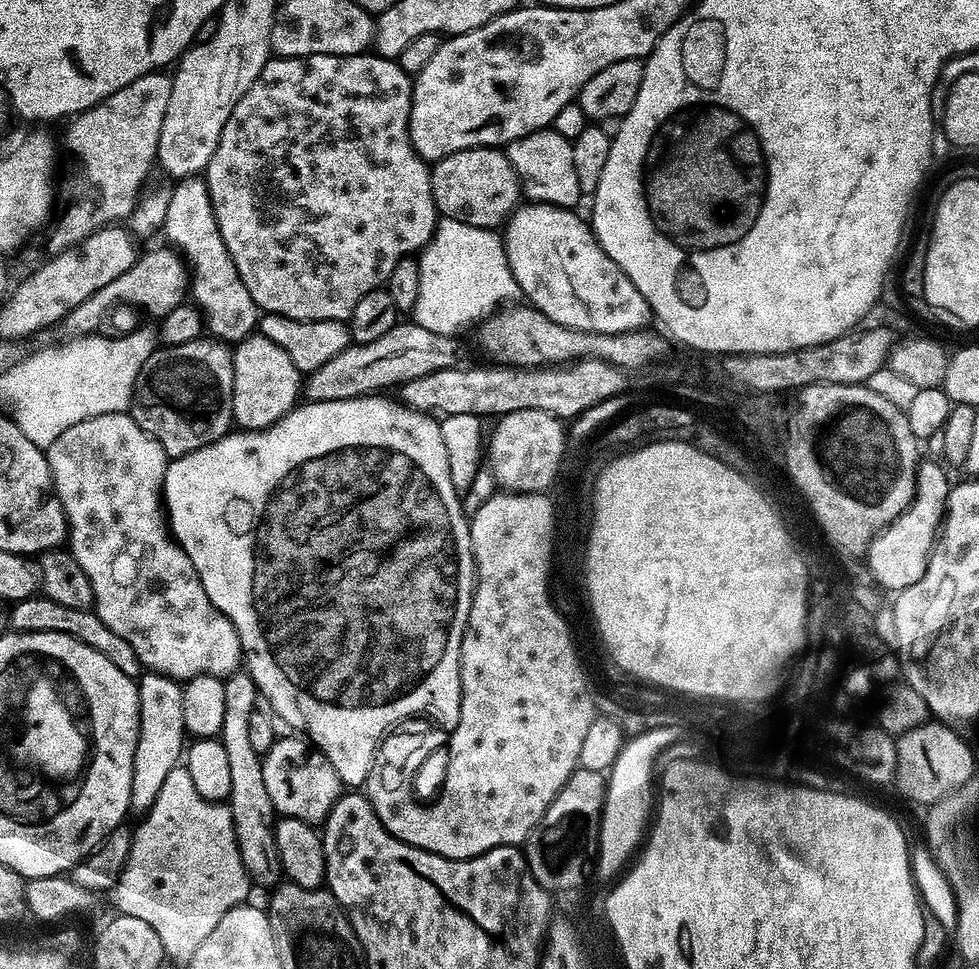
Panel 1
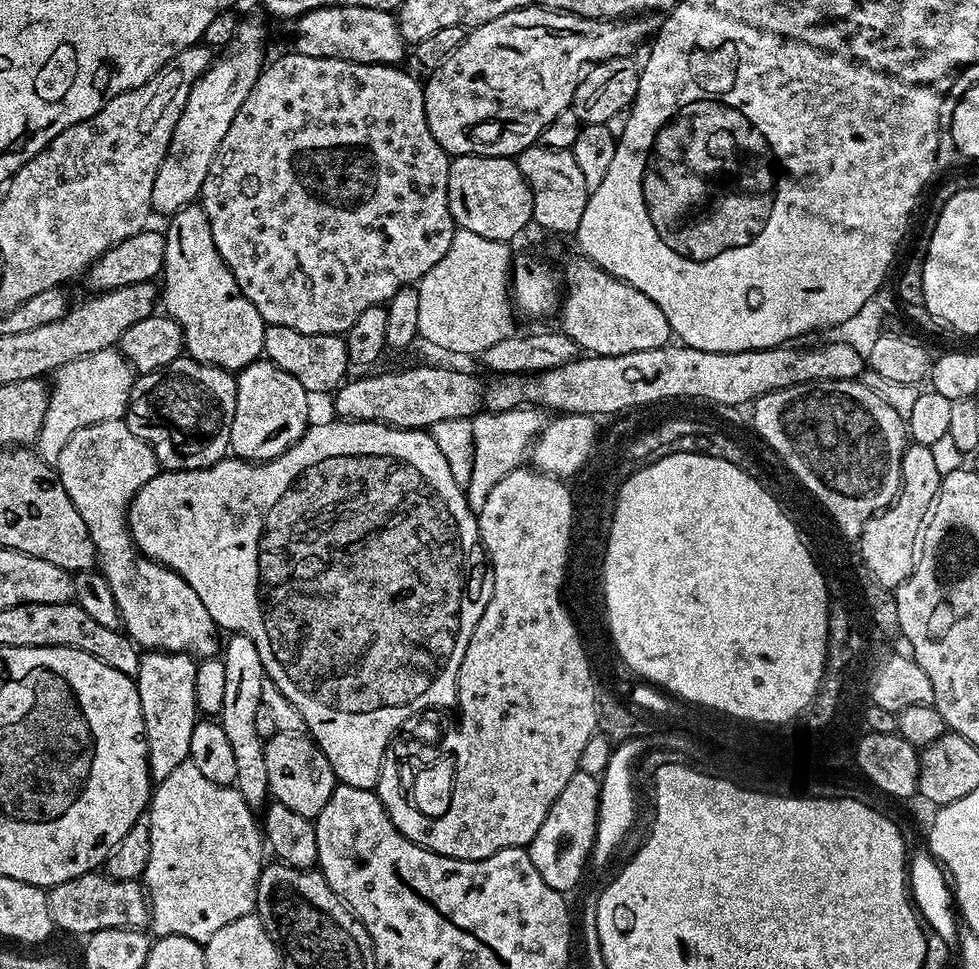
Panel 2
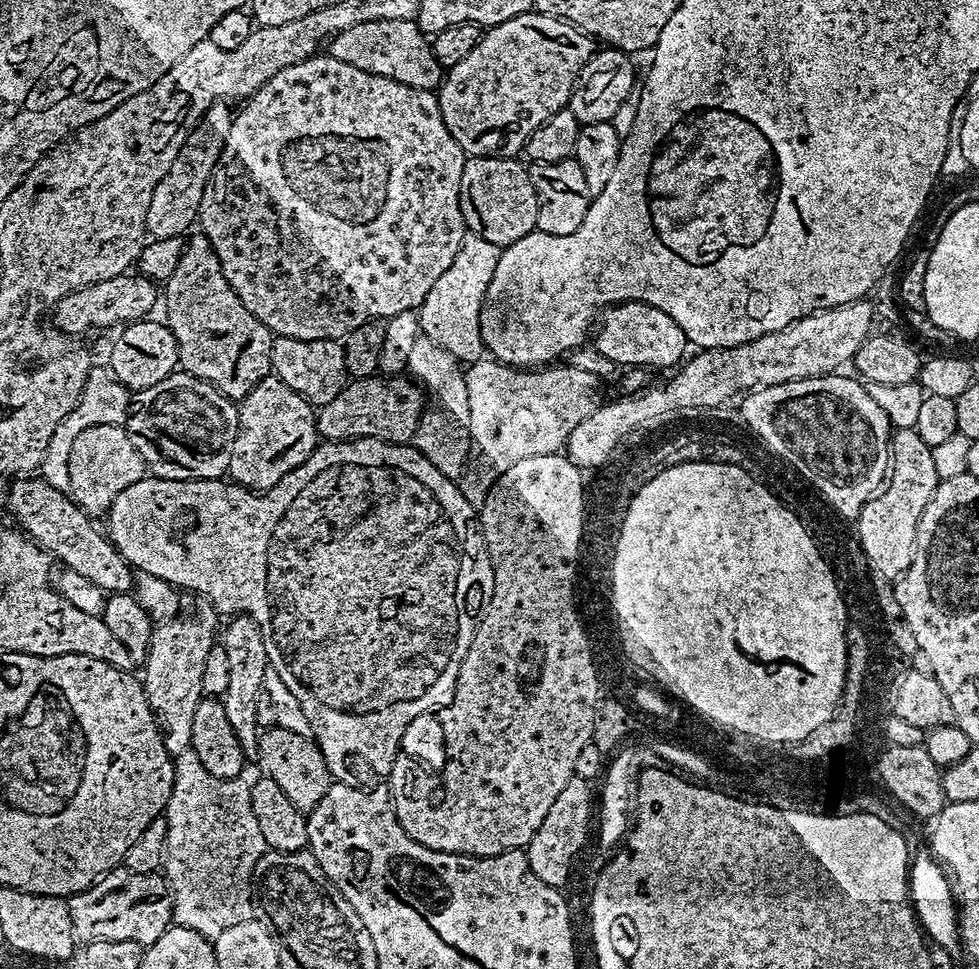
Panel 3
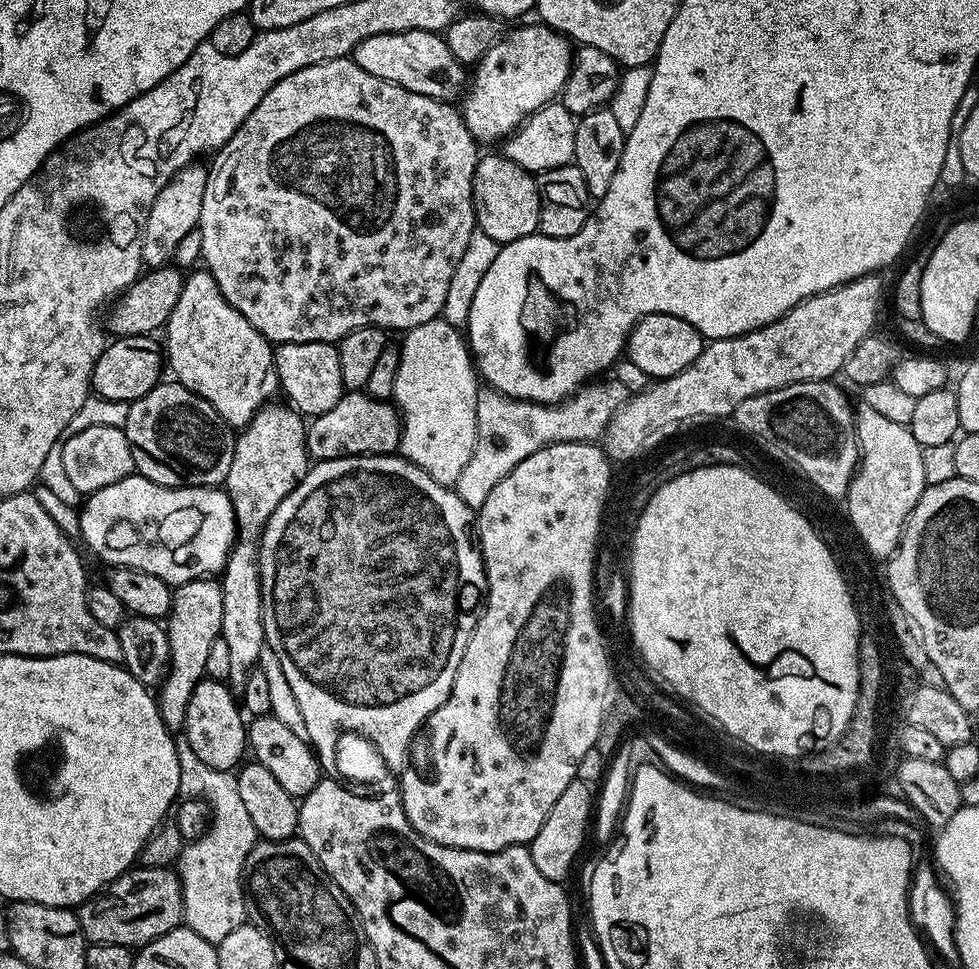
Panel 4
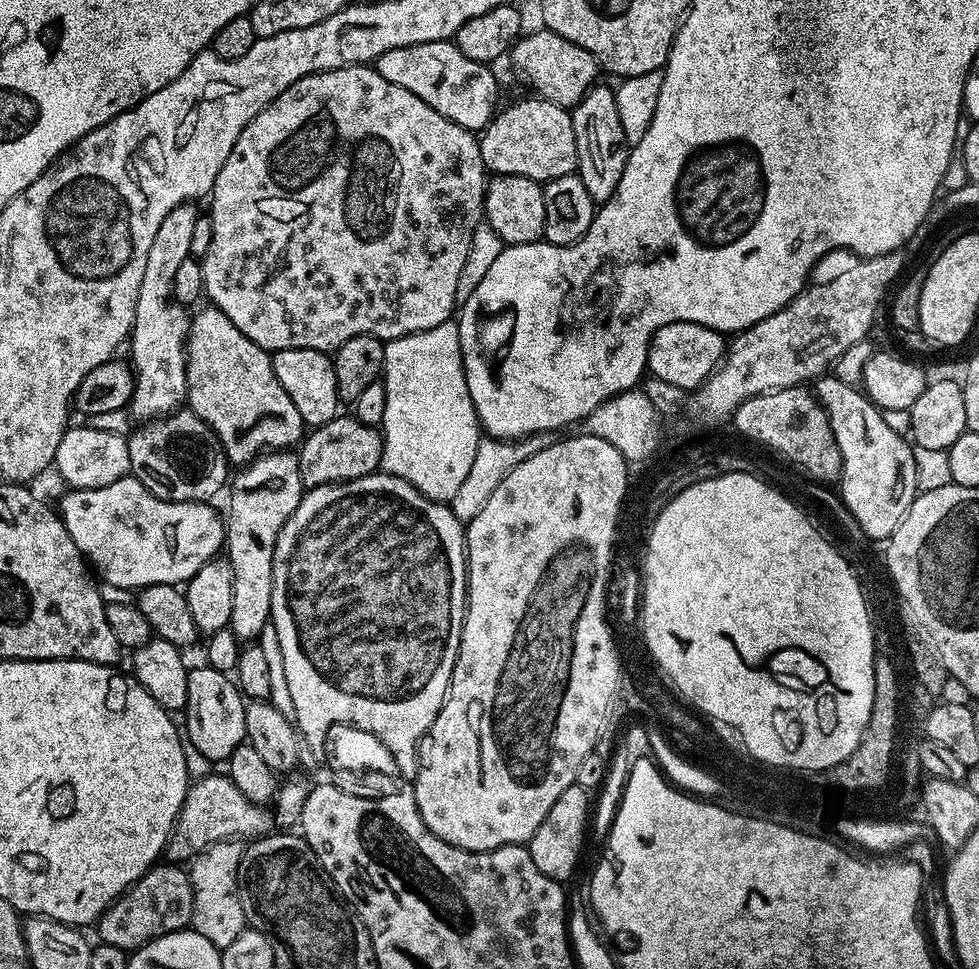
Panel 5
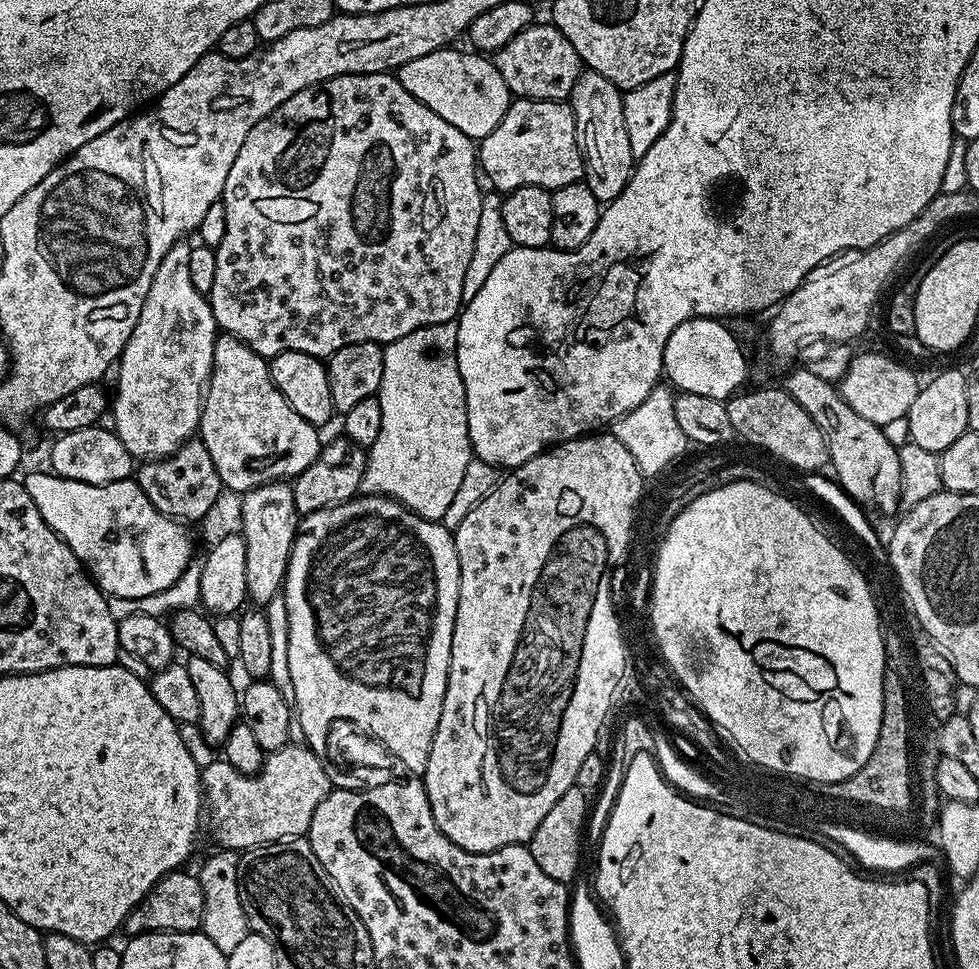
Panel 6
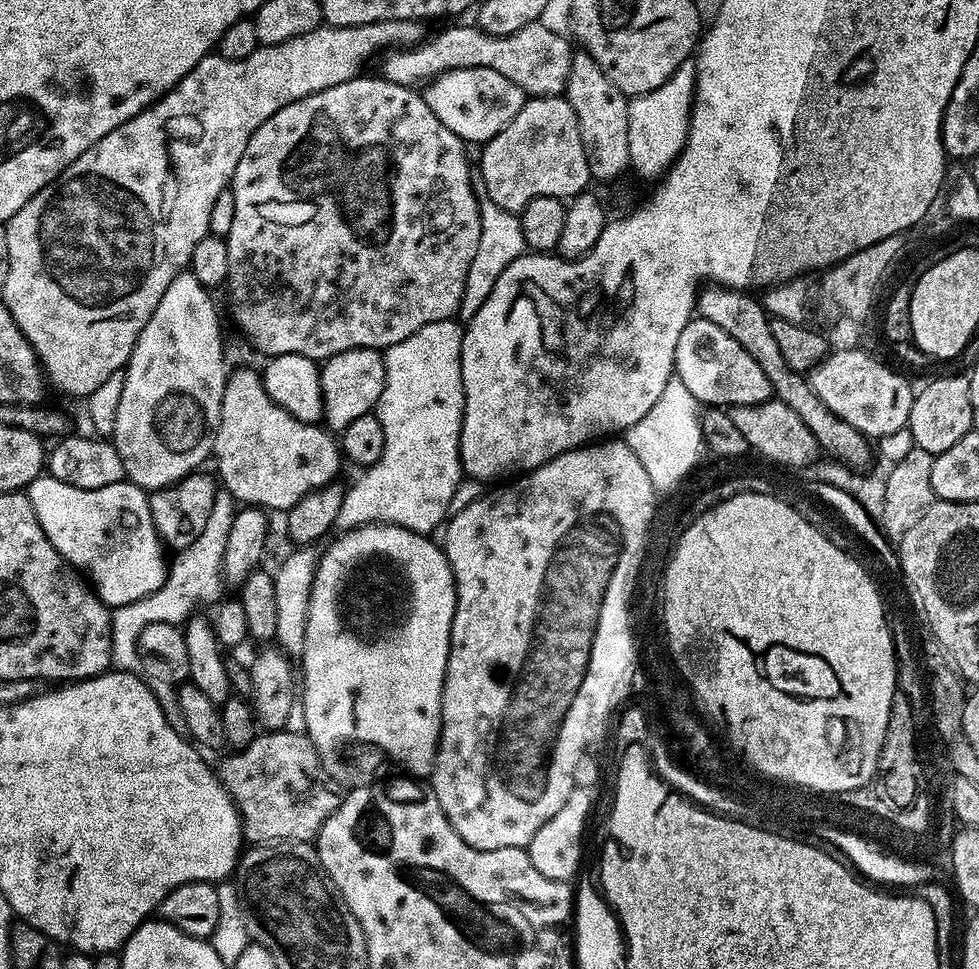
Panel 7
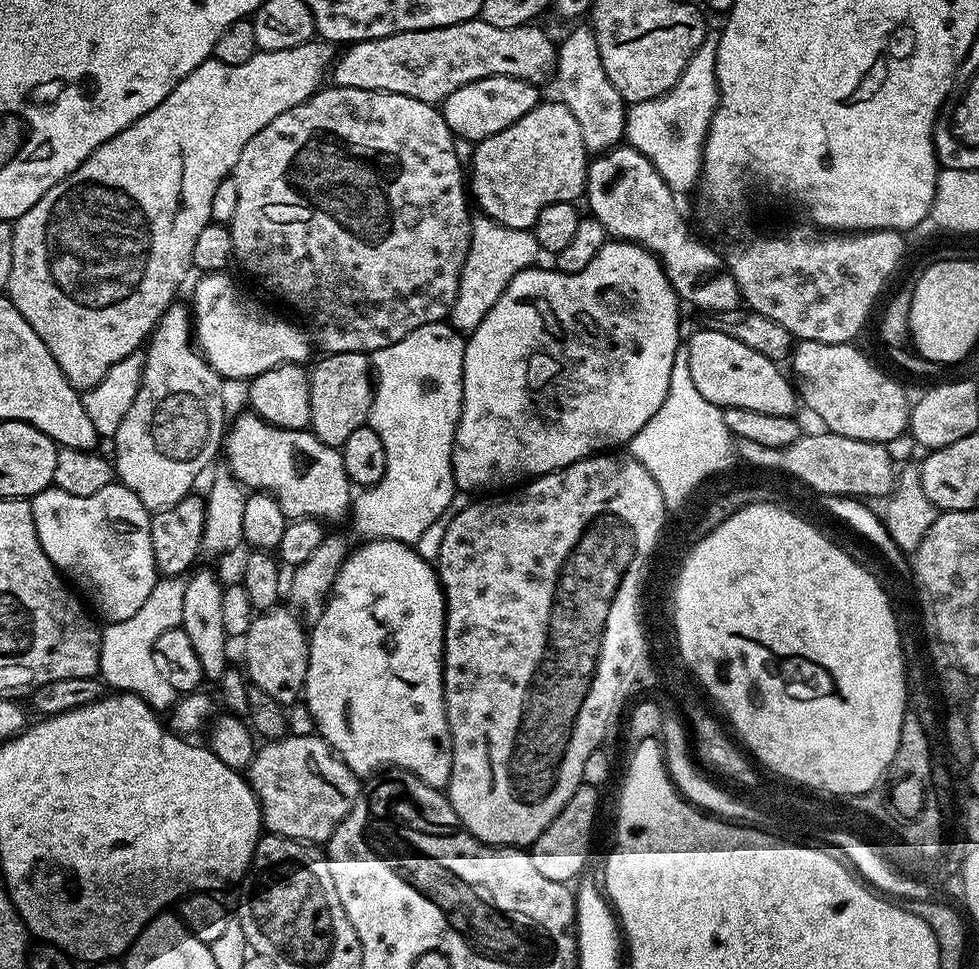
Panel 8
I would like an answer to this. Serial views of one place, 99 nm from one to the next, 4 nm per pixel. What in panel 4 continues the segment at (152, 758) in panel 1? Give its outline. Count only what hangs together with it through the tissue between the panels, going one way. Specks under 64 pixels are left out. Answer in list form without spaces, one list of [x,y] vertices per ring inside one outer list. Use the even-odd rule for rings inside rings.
[[[212,578],[191,580],[175,585],[172,589],[172,609],[166,617],[168,641],[170,642],[170,662],[163,684],[158,688],[160,717],[169,732],[176,734],[183,729],[186,718],[186,706],[190,706],[190,694],[194,686],[205,679],[206,657],[210,654],[210,645],[220,639],[222,630],[222,590]]]

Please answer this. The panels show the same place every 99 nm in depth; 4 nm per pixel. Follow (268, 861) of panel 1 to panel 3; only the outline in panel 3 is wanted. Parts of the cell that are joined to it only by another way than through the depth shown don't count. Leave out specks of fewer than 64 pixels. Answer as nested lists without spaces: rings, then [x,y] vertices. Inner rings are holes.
[[[237,614],[227,621],[228,625],[223,625],[222,642],[226,646],[226,659],[230,665],[230,679],[226,686],[226,694],[223,696],[224,709],[226,710],[226,718],[230,721],[230,727],[234,730],[235,737],[242,746],[245,757],[252,758],[257,755],[260,746],[261,729],[258,728],[258,694],[264,690],[264,679],[266,678],[266,670],[268,669],[268,655],[266,654],[266,642],[262,642],[262,630],[258,626],[258,622],[254,622],[254,618],[243,614]]]

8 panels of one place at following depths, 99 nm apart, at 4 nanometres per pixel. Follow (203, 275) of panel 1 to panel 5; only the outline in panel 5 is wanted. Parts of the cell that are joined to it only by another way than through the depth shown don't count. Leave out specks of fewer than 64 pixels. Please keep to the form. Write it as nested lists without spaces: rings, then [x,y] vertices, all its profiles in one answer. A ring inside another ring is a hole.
[[[214,306],[207,307],[197,316],[195,313],[188,326],[187,407],[214,430],[222,442],[229,465],[243,466],[265,450],[288,450],[299,445],[305,435],[306,425],[302,414],[298,414],[298,409],[294,407],[294,402],[290,402],[290,394],[282,390],[282,382],[278,382],[272,369],[271,355],[250,342],[250,338],[246,338],[246,334],[242,334],[242,330],[238,330],[238,326],[234,326],[234,322],[222,314],[222,310]]]

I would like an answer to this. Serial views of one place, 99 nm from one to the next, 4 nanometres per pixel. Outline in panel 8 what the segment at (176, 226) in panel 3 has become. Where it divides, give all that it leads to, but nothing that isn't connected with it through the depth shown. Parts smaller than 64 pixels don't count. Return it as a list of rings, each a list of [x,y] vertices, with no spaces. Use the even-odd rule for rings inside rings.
[[[174,302],[162,314],[156,324],[143,353],[144,373],[138,394],[118,426],[114,443],[114,472],[119,483],[126,485],[152,512],[161,512],[164,508],[182,502],[195,488],[196,479],[204,472],[204,467],[222,452],[226,439],[224,419],[226,413],[222,406],[222,378],[200,355],[200,349],[194,343],[194,321],[189,309]]]

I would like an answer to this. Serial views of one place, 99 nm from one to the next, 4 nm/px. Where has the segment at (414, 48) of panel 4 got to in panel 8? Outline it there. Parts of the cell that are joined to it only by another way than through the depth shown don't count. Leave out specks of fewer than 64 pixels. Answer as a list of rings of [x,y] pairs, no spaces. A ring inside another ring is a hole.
[[[491,76],[478,82],[463,84],[454,94],[442,101],[442,111],[450,130],[462,139],[473,142],[485,140],[488,136],[498,134],[498,130],[506,130],[522,114],[530,114],[536,104],[541,103],[541,89],[535,84],[510,78],[509,76]]]

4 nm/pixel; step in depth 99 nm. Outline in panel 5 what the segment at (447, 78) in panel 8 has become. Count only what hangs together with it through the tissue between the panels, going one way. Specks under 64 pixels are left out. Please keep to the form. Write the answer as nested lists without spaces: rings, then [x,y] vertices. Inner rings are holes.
[[[539,30],[521,35],[510,49],[510,61],[516,76],[525,80],[533,88],[535,95],[542,100],[549,100],[566,109],[575,108],[578,102],[594,87],[602,69],[597,64],[590,50],[582,50],[582,46],[574,46],[566,38],[547,30]]]

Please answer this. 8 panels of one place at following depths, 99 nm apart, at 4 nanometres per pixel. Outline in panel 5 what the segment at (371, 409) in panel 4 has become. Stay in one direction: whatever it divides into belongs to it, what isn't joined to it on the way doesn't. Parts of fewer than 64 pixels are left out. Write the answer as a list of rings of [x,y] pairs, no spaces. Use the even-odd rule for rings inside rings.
[[[338,414],[330,422],[311,429],[299,445],[300,477],[304,487],[339,484],[341,480],[353,480],[377,471],[383,449],[384,437],[379,427],[363,424],[352,414]]]

